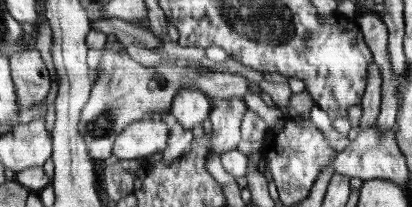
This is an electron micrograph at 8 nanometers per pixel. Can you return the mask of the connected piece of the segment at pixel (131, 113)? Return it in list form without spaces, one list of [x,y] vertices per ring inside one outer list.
[[[119,31],[106,34],[106,45],[100,57],[100,77],[93,84],[91,97],[86,102],[86,107],[80,113],[80,132],[84,136],[86,146],[90,147],[91,157],[97,161],[104,161],[113,156],[116,138],[124,131],[124,128],[134,121],[155,118],[154,113],[164,113],[172,107],[176,95],[183,88],[193,88],[214,100],[226,100],[232,97],[243,98],[248,90],[248,79],[238,73],[230,75],[230,93],[218,91],[222,89],[222,73],[199,73],[192,67],[180,67],[175,63],[162,62],[157,67],[143,67],[134,61],[128,54],[127,48],[122,46],[121,51],[108,49],[108,43],[119,42]]]

